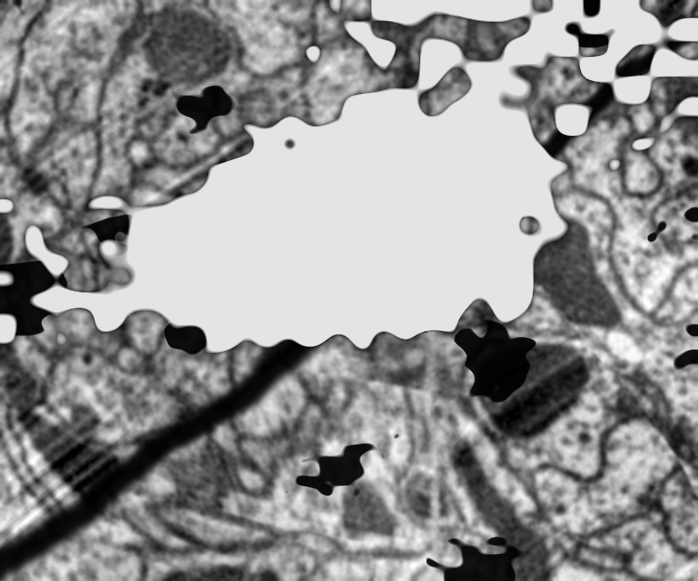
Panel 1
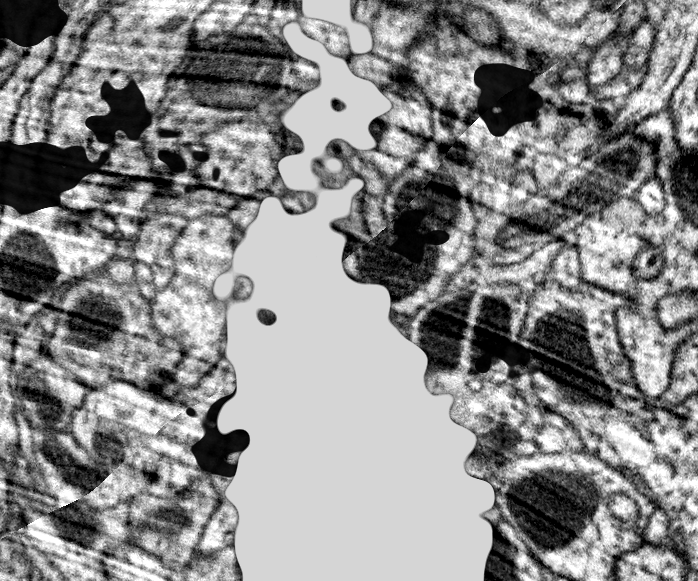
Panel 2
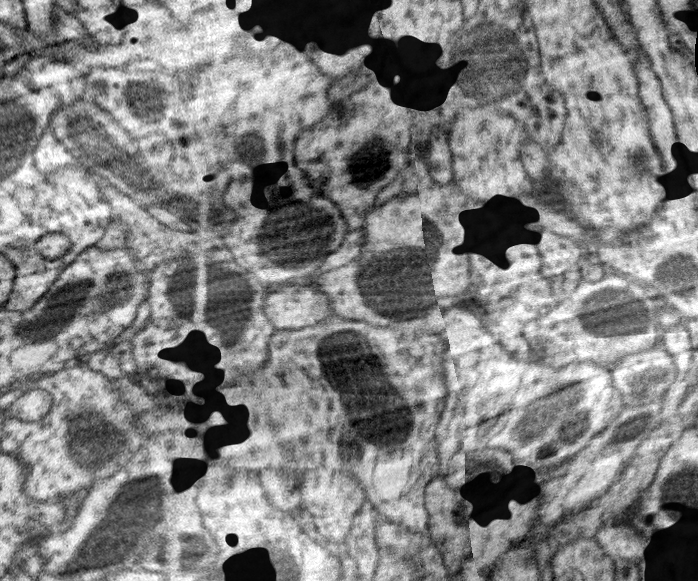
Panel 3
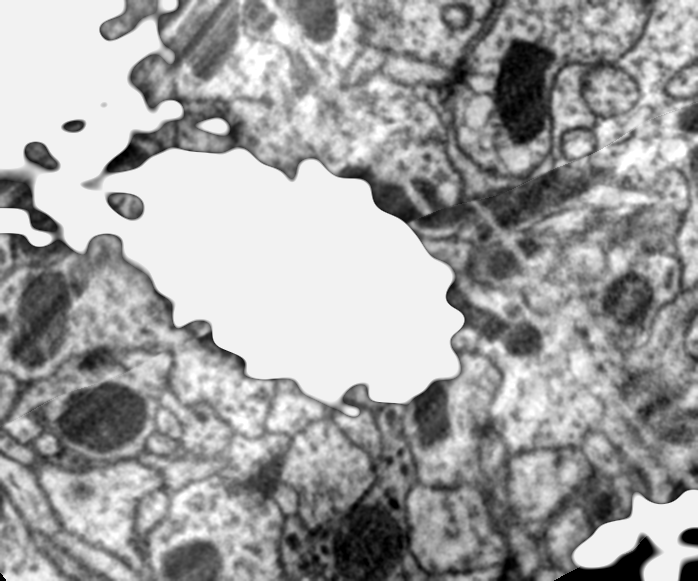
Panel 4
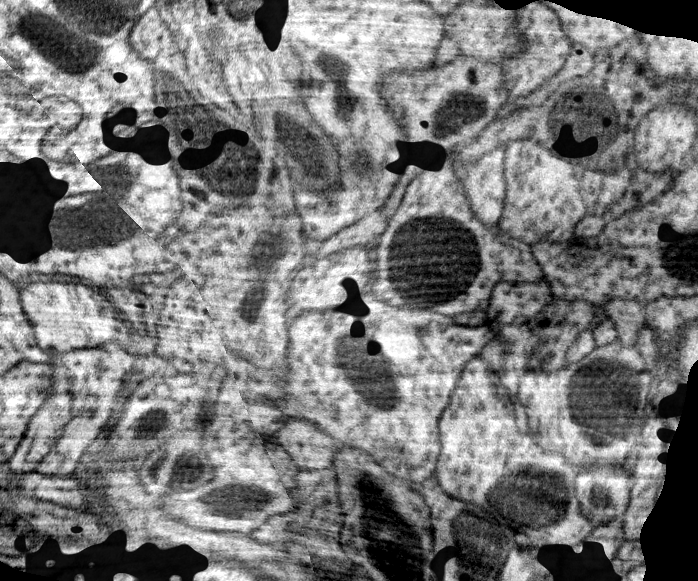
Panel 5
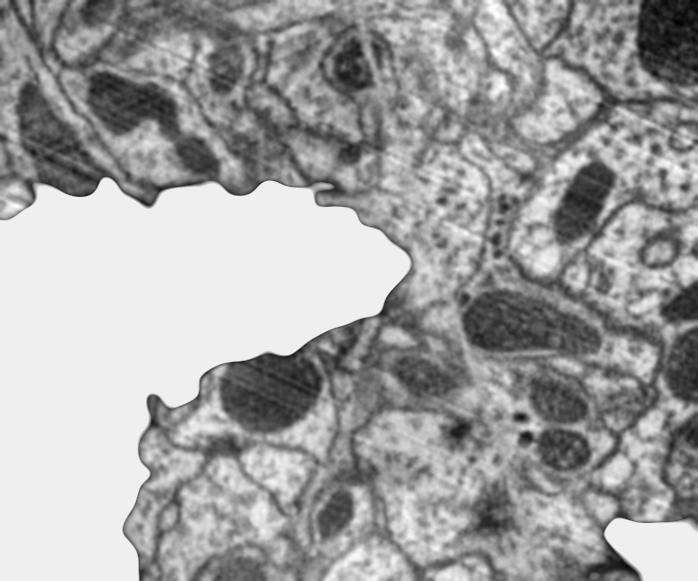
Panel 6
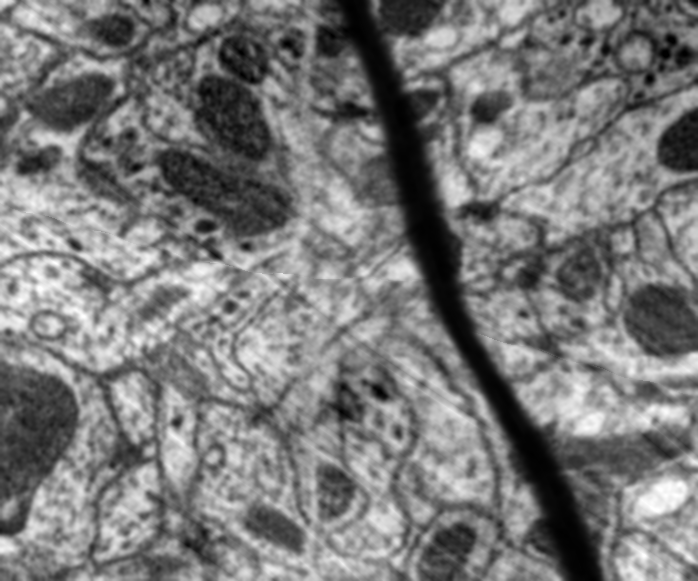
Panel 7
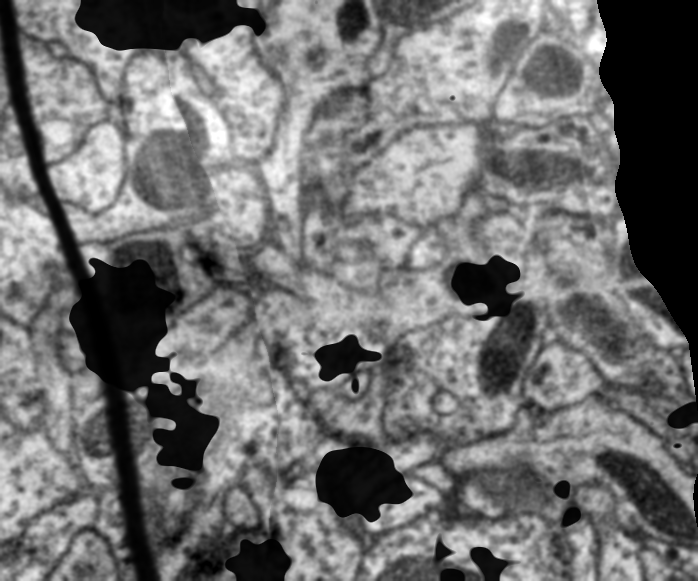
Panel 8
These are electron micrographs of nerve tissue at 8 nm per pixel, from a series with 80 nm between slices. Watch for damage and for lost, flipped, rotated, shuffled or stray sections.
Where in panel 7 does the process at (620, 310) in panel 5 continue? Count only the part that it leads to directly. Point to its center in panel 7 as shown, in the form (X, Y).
(656, 246)

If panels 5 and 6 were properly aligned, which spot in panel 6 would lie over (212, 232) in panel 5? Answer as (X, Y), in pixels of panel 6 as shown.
(473, 264)

